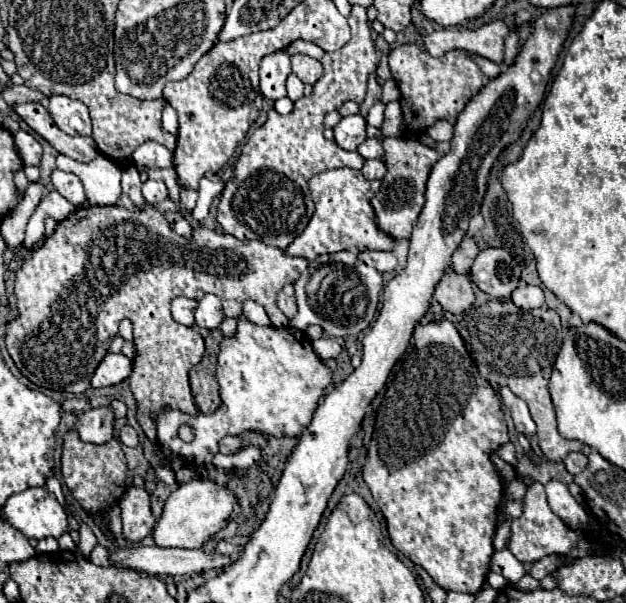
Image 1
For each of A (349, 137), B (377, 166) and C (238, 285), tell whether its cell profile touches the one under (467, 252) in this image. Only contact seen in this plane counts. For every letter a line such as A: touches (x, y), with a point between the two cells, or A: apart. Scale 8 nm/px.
A: apart
B: apart
C: apart

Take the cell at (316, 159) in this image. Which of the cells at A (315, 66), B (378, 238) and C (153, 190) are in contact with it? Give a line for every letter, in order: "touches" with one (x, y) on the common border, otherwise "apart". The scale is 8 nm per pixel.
A: touches (321, 75)
B: touches (312, 198)
C: apart

